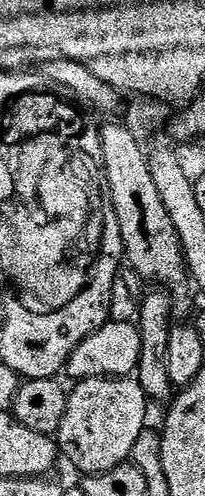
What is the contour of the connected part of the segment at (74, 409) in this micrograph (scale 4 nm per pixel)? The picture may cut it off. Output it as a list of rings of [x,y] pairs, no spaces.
[[[133,377],[124,379],[83,379],[74,387],[77,388],[68,392],[67,409],[63,413],[63,421],[59,425],[55,436],[60,454],[64,458],[66,455],[85,475],[107,473],[132,456],[139,433],[143,433],[147,429],[145,418],[149,415],[150,404],[145,398],[143,389],[137,384],[136,378]]]

